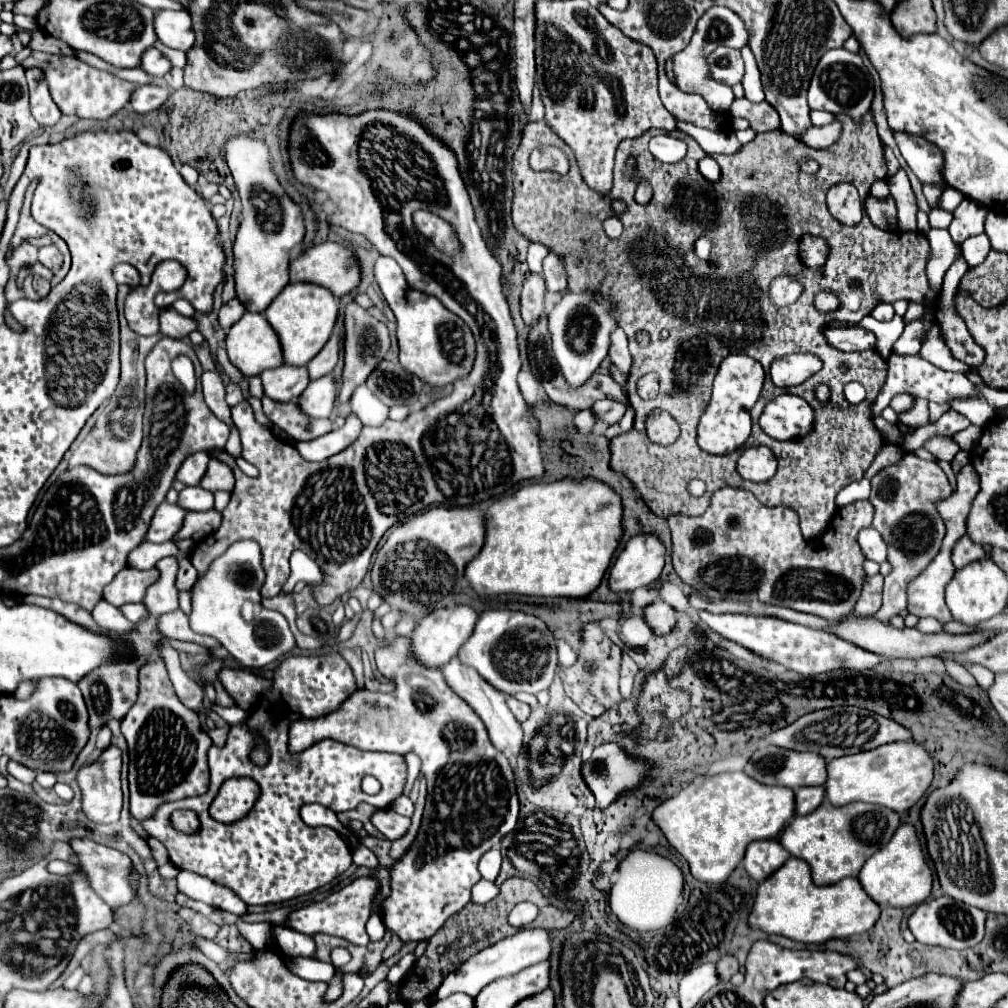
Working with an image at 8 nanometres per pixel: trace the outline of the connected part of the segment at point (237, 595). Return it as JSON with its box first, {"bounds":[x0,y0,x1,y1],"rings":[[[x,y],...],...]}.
{"bounds":[191,540,297,668],"rings":[[[245,540],[229,546],[223,556],[215,558],[207,574],[195,582],[191,592],[191,628],[197,634],[207,634],[219,640],[223,648],[227,648],[229,654],[245,668],[265,668],[267,664],[285,658],[297,648],[287,618],[275,610],[267,610],[261,606],[257,580],[265,580],[265,572],[261,572],[261,552],[257,548],[257,542]]]}

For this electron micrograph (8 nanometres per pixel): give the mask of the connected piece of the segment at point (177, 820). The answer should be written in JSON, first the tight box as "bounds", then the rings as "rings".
{"bounds":[173,812,197,832],"rings":[[[177,812],[173,814],[173,824],[179,828],[179,830],[185,830],[185,832],[193,832],[197,830],[197,816],[193,812]]]}

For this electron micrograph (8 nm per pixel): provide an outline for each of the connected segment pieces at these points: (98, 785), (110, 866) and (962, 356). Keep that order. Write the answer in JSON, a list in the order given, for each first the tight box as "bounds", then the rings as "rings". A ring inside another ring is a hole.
[{"bounds":[77,746,123,823],"rings":[[[109,746],[101,752],[101,756],[83,766],[77,772],[77,784],[81,788],[82,810],[94,823],[114,823],[120,818],[123,806],[123,792],[121,790],[121,750]]]},{"bounds":[69,840,137,910],"rings":[[[71,840],[69,844],[71,844],[73,852],[79,856],[81,868],[87,872],[93,890],[95,890],[113,910],[123,908],[123,906],[127,906],[127,904],[131,904],[131,902],[135,900],[135,895],[137,896],[136,888],[133,886],[133,882],[131,882],[129,877],[129,871],[133,864],[127,855],[121,854],[121,852],[115,850],[115,848],[101,846],[101,844],[97,844],[97,842],[93,842],[93,840]]]},{"bounds":[935,258,985,368],"rings":[[[959,258],[947,270],[935,318],[941,322],[941,326],[945,326],[945,340],[949,342],[949,348],[953,350],[953,356],[957,360],[969,364],[971,368],[979,368],[985,360],[985,350],[981,350],[981,346],[973,340],[973,336],[969,334],[969,330],[965,326],[965,320],[955,310],[957,286],[959,286],[959,280],[963,278],[963,274],[967,270],[969,270],[969,266],[965,264],[963,258]]]}]

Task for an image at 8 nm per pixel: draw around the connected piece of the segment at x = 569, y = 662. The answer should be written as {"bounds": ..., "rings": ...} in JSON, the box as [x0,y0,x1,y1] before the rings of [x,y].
{"bounds":[557,642,577,666],"rings":[[[557,642],[557,652],[559,652],[559,666],[573,666],[577,660],[577,654],[573,654],[573,650],[567,648],[565,642]]]}

